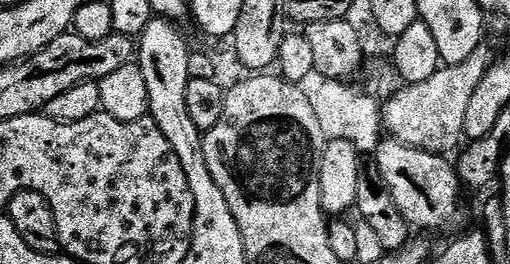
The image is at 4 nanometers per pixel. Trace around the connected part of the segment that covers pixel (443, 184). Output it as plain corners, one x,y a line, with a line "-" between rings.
385,139
376,149
375,160
391,191
391,199
395,199
395,207
399,207
403,219
414,230
445,229
456,223
461,213
463,186
448,156

